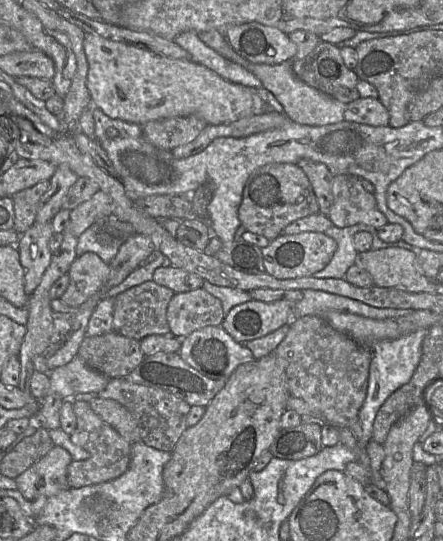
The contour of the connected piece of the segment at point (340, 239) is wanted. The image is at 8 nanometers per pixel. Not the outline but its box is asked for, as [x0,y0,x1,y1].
[315,224,377,279]

